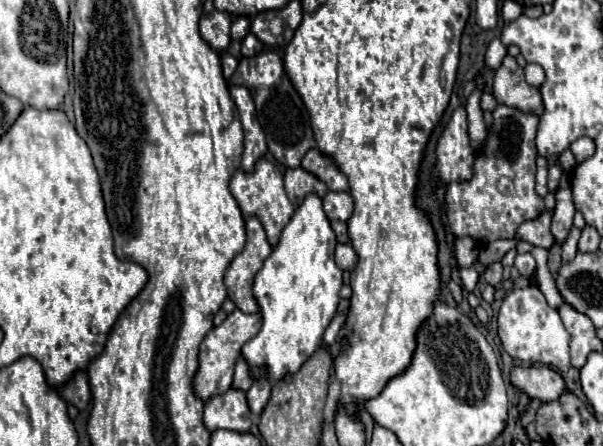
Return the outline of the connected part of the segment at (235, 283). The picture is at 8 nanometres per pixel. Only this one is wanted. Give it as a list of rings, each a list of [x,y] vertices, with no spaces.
[[[247,218],[247,244],[243,252],[235,256],[225,274],[227,296],[245,314],[255,314],[259,310],[251,286],[255,274],[261,270],[269,254],[271,254],[271,244],[267,242],[261,222],[257,218]]]

